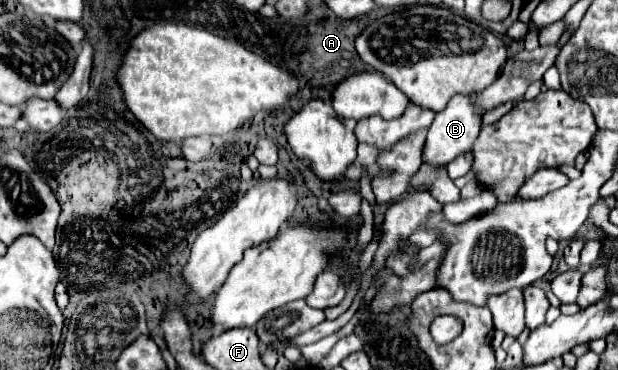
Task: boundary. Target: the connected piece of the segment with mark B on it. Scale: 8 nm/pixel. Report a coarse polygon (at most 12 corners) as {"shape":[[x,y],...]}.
{"shape":[[453,96],[429,126],[423,162],[467,154],[481,130],[475,96]]}

